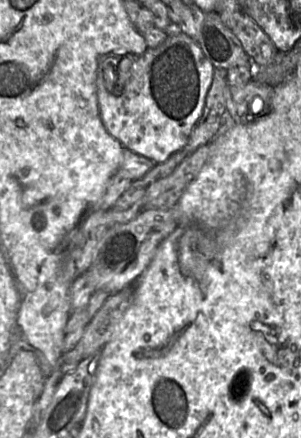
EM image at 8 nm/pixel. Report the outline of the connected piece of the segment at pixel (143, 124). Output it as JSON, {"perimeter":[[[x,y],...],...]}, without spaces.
{"perimeter":[[[180,32],[169,35],[155,48],[142,54],[106,55],[99,60],[97,97],[102,123],[107,132],[125,149],[157,163],[166,161],[188,143],[200,119],[215,67],[205,57],[198,42]]]}

